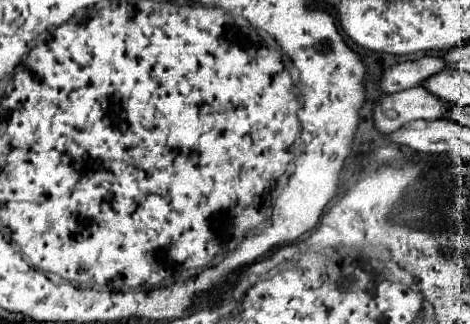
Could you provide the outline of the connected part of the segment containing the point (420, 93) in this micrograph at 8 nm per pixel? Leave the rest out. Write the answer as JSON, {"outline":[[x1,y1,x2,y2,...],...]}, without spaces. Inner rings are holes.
{"outline":[[409,88,397,94,387,94,375,106,373,120,381,132,397,132,411,120,439,120,443,118,453,104,439,100,435,94,427,92,427,88],[399,122,399,124,393,124]]}

